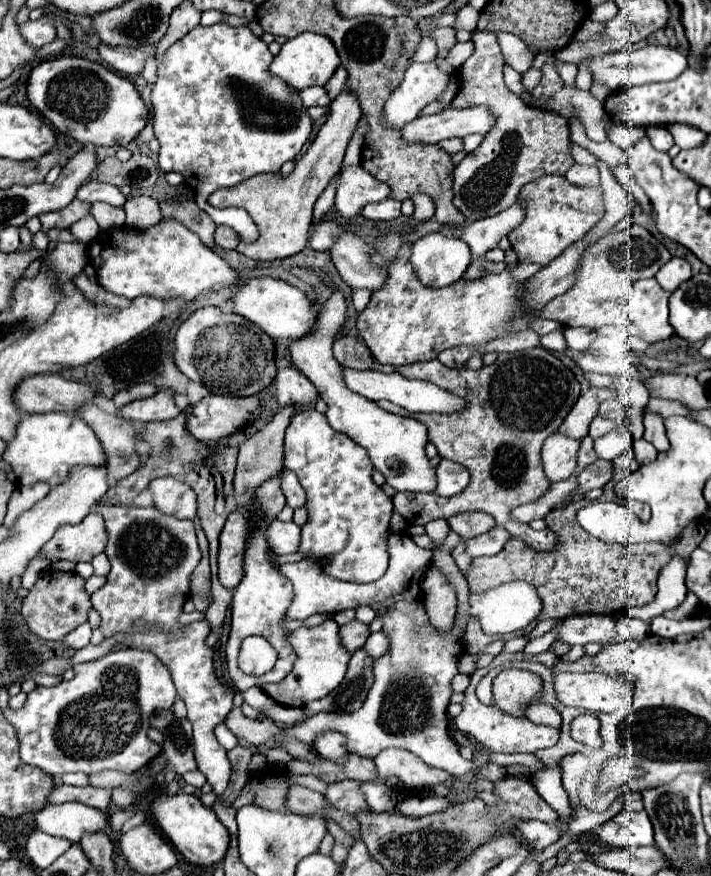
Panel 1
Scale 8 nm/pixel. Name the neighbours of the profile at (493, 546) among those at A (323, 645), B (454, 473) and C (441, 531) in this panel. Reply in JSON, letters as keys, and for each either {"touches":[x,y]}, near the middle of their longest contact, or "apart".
{"A":"apart","B":"apart","C":"apart"}

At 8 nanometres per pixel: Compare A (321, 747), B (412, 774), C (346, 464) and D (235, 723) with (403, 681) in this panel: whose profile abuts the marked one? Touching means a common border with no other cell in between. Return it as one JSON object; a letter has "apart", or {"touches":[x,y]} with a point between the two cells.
{"A":{"touches":[336,732]},"B":{"touches":[414,754]},"C":{"touches":[349,580]},"D":{"touches":[271,738]}}

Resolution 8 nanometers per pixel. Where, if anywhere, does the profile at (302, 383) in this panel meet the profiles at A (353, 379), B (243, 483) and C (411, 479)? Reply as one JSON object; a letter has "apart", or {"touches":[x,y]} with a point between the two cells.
{"A":"apart","B":{"touches":[287,405]},"C":{"touches":[306,376]}}

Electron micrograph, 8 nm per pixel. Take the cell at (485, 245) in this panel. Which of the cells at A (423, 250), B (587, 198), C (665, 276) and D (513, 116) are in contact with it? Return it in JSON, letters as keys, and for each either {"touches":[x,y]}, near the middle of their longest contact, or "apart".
{"A":{"touches":[466,244]},"B":{"touches":[522,219]},"C":"apart","D":{"touches":[493,214]}}

